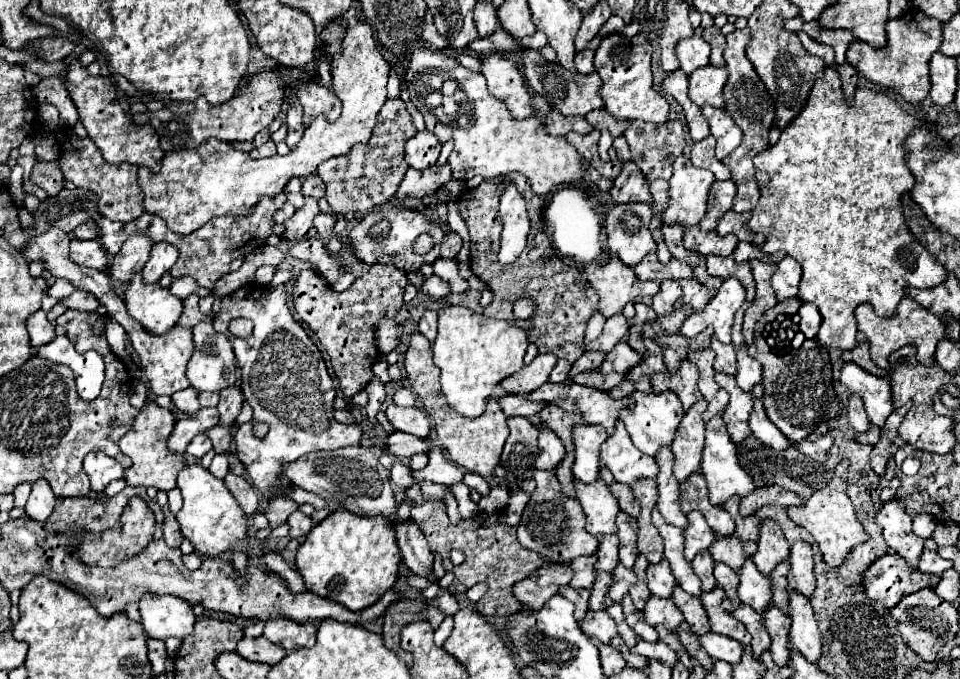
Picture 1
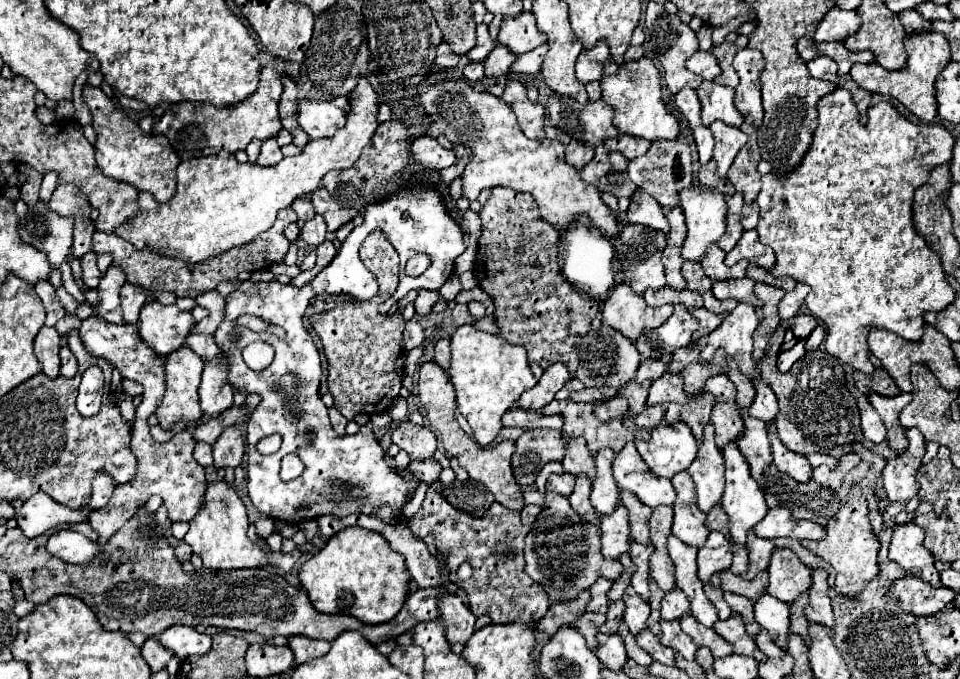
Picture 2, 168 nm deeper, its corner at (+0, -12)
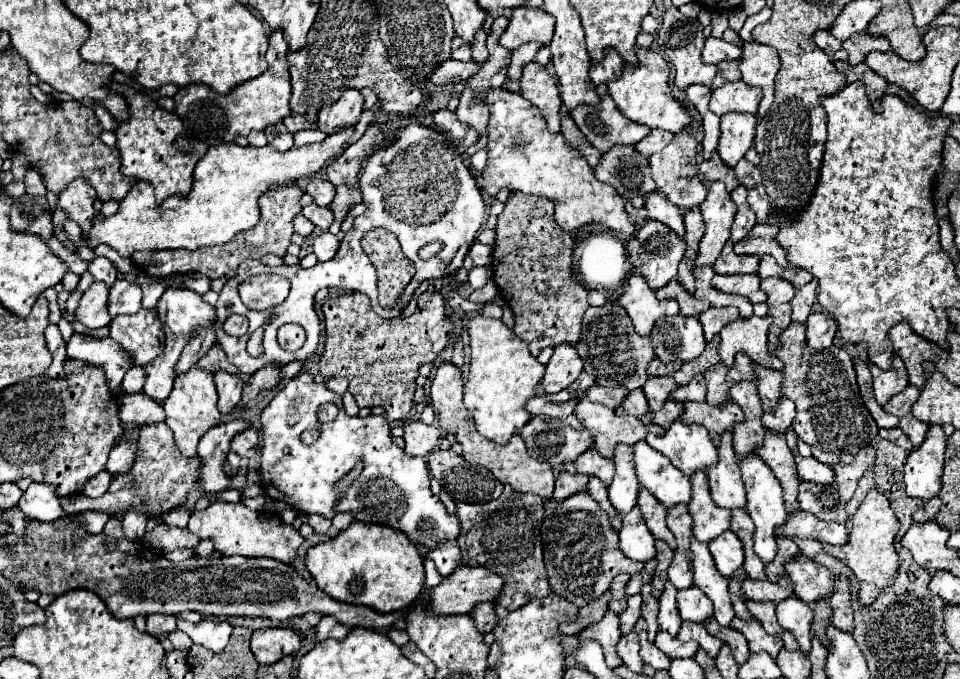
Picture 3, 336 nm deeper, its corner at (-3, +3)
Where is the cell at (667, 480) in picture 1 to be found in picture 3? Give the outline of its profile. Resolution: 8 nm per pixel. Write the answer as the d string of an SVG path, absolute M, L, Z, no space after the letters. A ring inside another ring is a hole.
M698 472L692 480L692 502L688 504L688 510L694 518L694 538L698 542L710 542L722 532L730 528L732 512L718 508L714 500L710 498L710 486L708 476L704 472Z

